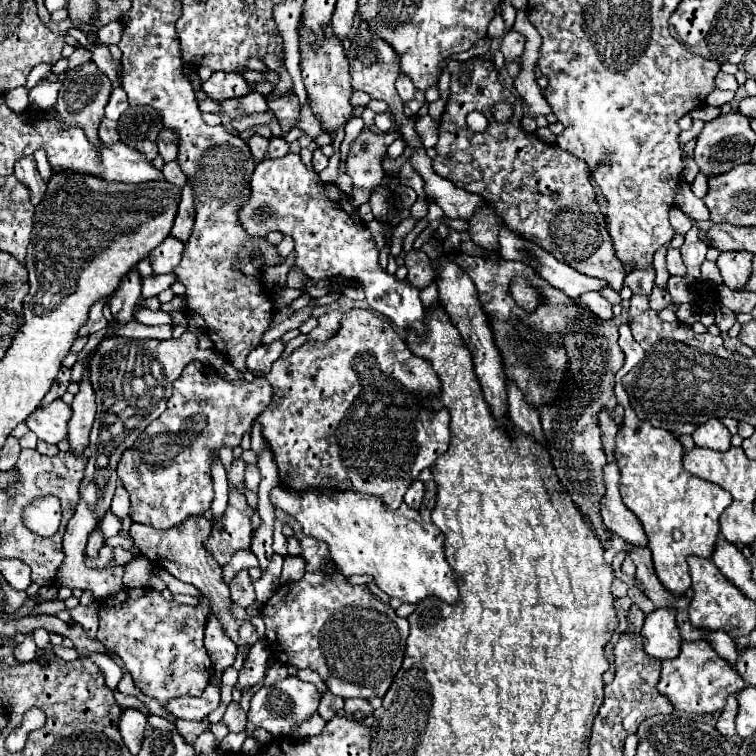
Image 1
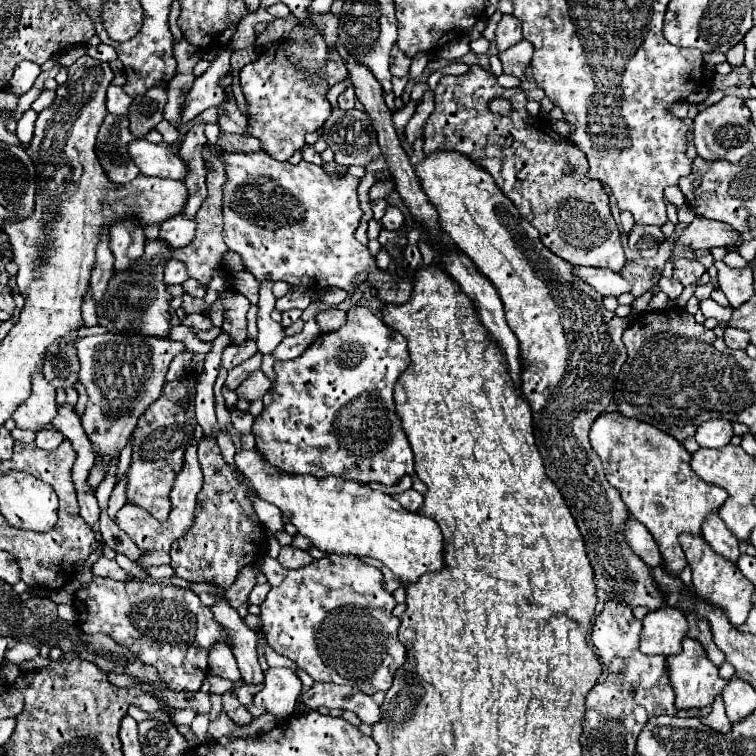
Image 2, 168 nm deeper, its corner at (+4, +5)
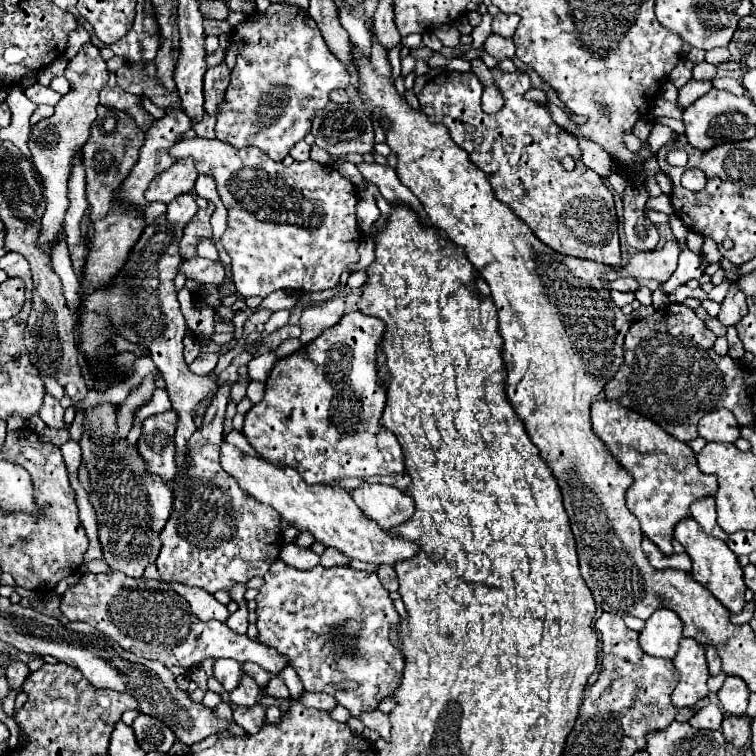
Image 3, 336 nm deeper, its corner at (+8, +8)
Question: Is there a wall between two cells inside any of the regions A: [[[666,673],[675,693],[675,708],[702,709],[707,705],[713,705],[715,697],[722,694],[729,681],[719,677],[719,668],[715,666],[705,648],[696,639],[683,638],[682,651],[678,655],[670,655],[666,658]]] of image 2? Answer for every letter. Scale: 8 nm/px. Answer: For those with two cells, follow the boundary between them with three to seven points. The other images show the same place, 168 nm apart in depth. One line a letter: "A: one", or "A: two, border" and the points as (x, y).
A: one

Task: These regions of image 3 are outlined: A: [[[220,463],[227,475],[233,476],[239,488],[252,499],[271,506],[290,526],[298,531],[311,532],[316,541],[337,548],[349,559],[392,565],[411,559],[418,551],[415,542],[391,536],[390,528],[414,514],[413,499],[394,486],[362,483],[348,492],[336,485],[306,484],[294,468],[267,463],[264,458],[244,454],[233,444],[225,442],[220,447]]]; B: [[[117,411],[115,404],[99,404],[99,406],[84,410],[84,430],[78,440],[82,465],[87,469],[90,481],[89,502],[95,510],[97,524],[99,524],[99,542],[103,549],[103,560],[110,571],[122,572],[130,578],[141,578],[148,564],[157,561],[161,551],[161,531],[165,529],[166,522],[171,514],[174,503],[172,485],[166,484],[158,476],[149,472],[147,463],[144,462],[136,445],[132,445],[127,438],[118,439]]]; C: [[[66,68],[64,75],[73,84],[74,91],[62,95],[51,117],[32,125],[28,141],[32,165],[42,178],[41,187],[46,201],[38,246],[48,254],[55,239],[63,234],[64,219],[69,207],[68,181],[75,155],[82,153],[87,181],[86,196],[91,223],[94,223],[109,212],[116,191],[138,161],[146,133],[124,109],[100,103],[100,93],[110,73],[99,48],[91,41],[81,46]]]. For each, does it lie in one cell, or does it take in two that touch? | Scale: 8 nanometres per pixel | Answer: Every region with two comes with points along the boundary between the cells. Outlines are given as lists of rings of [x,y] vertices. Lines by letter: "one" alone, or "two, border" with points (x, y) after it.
A: two, border (350, 492), (350, 498), (355, 505), (373, 522), (389, 531)
B: one
C: two, border (100, 103), (95, 108), (95, 117), (90, 124), (89, 134), (81, 151)

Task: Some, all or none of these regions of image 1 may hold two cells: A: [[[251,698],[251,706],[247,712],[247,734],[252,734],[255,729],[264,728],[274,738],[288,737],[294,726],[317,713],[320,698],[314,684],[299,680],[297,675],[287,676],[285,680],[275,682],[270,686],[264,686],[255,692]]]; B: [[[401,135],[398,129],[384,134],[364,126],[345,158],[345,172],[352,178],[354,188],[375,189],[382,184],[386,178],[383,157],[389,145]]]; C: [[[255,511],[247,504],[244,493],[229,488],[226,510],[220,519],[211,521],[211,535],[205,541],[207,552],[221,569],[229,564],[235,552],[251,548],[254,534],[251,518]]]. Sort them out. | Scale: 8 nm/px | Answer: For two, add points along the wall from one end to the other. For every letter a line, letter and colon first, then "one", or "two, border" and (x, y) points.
A: one
B: one
C: one

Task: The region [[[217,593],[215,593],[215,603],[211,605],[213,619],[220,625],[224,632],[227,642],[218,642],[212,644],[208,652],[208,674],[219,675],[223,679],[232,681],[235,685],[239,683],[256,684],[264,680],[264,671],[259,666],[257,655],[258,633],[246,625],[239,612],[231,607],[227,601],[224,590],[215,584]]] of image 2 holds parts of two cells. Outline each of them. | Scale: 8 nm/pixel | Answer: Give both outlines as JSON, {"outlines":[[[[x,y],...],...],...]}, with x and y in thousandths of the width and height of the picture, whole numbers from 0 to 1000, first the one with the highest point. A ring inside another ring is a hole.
{"outlines":[[[[284,772],[284,798],[279,800],[282,819],[291,827],[313,876],[319,903],[339,905],[349,899],[349,888],[343,881],[340,866],[341,837],[325,827],[316,810],[306,803],[296,780]]],[[[302,849],[280,852],[275,862],[275,892],[290,893],[307,901],[311,906],[319,903],[319,892]]]]}

